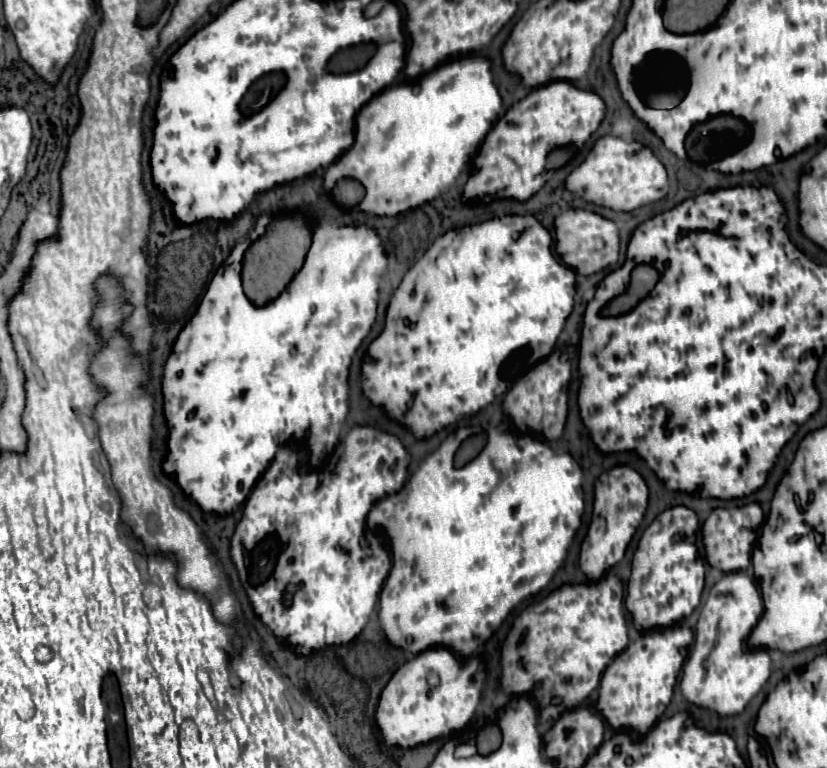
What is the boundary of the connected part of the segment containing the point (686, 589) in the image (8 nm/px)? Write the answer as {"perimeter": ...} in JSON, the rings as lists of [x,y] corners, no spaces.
{"perimeter":[[[672,507],[660,513],[644,531],[632,559],[632,575],[626,585],[624,601],[636,631],[672,627],[684,621],[698,607],[704,587],[704,559],[698,555],[694,545],[696,533],[698,515],[686,507]]]}

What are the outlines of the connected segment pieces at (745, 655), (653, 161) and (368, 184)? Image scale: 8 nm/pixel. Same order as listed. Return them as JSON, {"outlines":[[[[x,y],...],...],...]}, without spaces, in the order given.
{"outlines":[[[[728,573],[712,587],[700,611],[694,643],[678,681],[678,689],[688,703],[714,711],[720,717],[732,717],[742,713],[748,701],[762,689],[770,677],[768,649],[746,649],[746,637],[758,623],[762,611],[760,589],[746,573]]],[[[606,135],[592,145],[588,157],[566,177],[564,187],[588,203],[608,207],[612,211],[634,211],[668,193],[668,175],[664,165],[648,147]]],[[[464,57],[464,59],[454,59],[450,63],[444,63],[440,65],[438,69],[426,73],[424,77],[420,79],[414,79],[414,81],[406,81],[406,83],[398,83],[390,89],[384,89],[382,93],[378,93],[372,101],[368,101],[358,117],[356,117],[356,141],[352,145],[352,149],[348,149],[340,159],[336,159],[324,173],[324,185],[322,189],[324,191],[330,191],[334,187],[334,183],[338,179],[344,179],[344,177],[350,177],[350,179],[356,179],[360,181],[364,187],[366,187],[366,197],[362,199],[362,203],[356,207],[356,211],[362,211],[362,213],[368,213],[368,215],[384,215],[384,217],[394,217],[396,213],[404,213],[404,209],[414,209],[416,205],[424,205],[428,201],[432,201],[434,197],[438,197],[446,187],[450,187],[456,177],[470,167],[470,159],[472,155],[476,153],[476,149],[480,147],[482,139],[486,137],[486,133],[490,131],[498,111],[502,109],[502,101],[500,101],[500,95],[498,95],[498,89],[496,85],[492,83],[492,73],[490,73],[490,63],[486,59],[474,59],[474,57]]]]}

